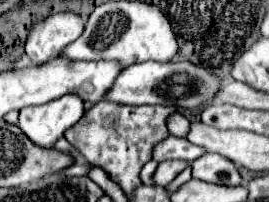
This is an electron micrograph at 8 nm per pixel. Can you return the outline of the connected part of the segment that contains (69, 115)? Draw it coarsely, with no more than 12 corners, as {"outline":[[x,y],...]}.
{"outline":[[63,95],[19,111],[19,129],[53,147],[83,117],[83,99]]}

